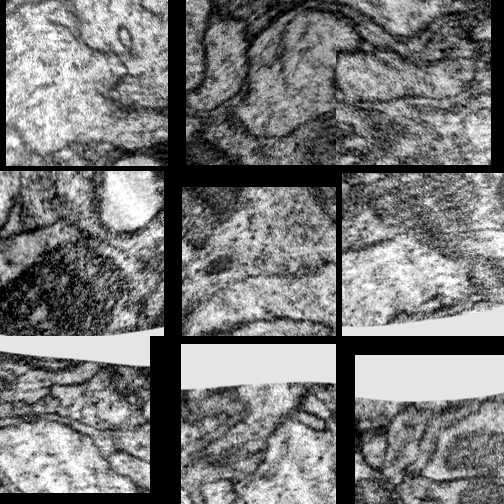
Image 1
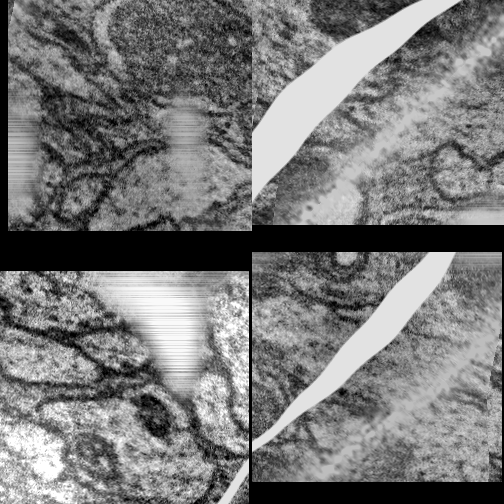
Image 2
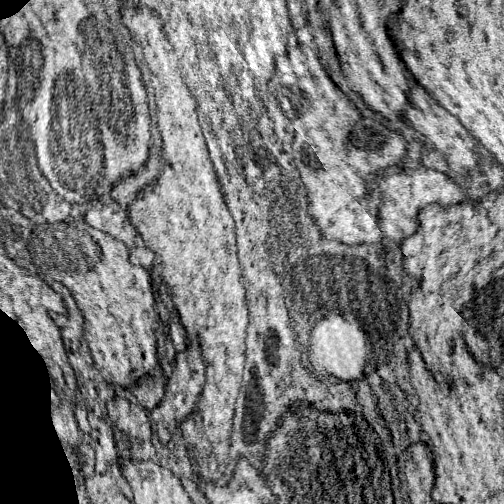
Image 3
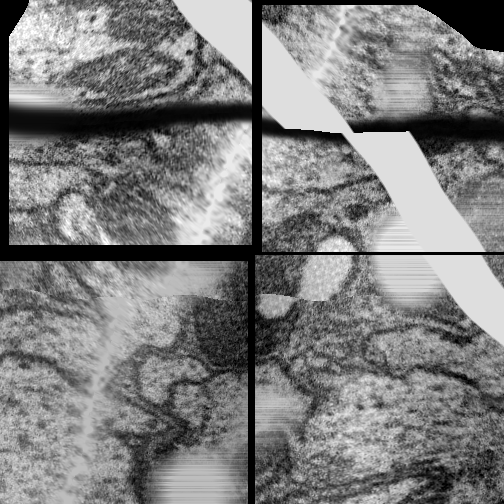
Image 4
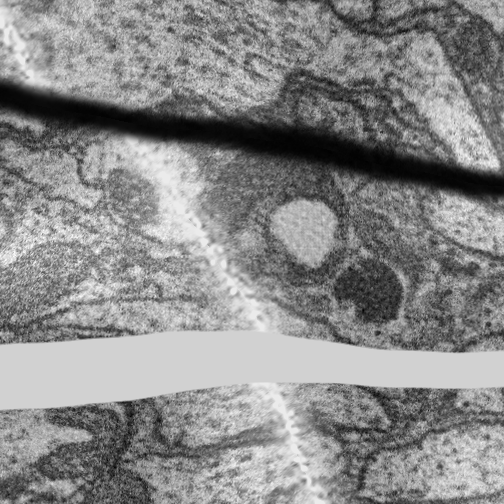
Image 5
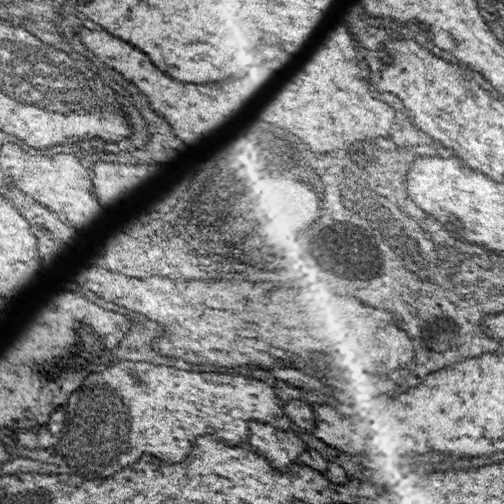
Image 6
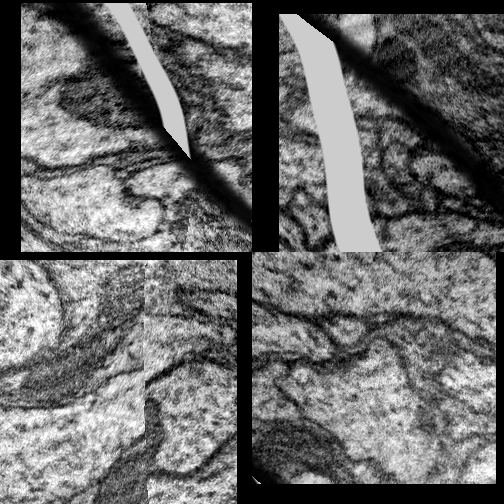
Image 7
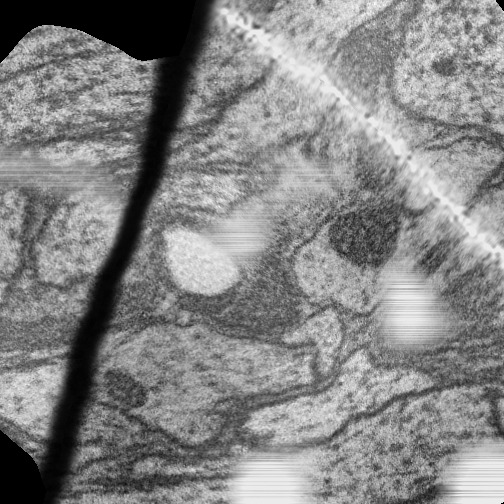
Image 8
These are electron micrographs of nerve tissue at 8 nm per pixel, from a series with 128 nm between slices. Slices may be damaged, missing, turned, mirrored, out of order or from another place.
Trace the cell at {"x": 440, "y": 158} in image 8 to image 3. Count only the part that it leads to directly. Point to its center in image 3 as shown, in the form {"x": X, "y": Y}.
{"x": 268, "y": 18}

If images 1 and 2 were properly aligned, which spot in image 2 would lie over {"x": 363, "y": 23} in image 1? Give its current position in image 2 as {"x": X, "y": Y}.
{"x": 34, "y": 378}

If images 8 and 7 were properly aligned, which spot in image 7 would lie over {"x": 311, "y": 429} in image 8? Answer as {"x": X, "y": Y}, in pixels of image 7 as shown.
{"x": 324, "y": 337}

